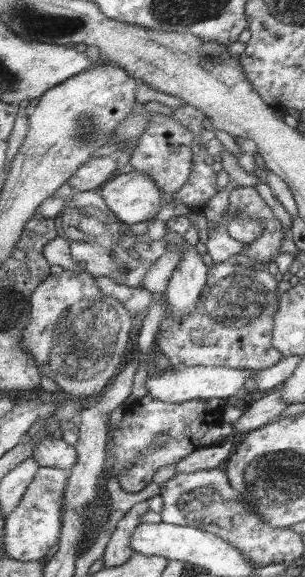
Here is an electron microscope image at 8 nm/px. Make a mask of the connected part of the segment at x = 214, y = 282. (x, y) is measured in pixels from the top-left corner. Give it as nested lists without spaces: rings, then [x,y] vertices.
[[[233,261],[214,262],[208,268],[207,284],[193,312],[175,316],[169,305],[163,304],[163,320],[156,332],[154,345],[166,355],[171,368],[177,370],[193,366],[265,370],[283,358],[272,342],[279,309],[279,288],[273,274]]]

